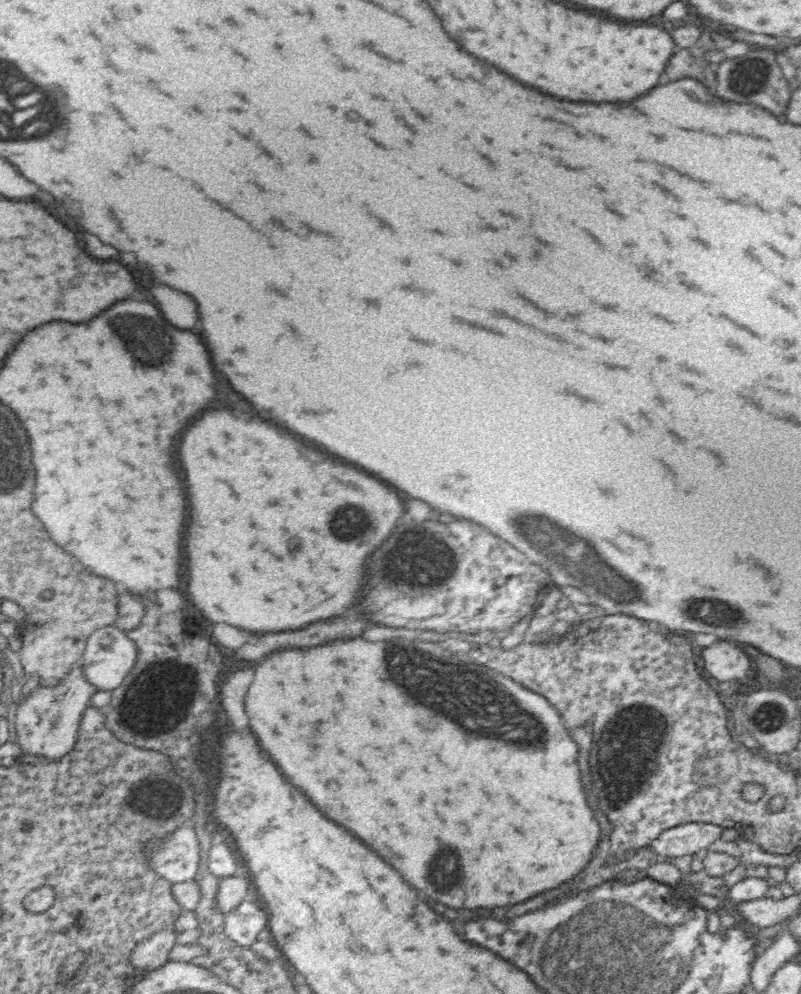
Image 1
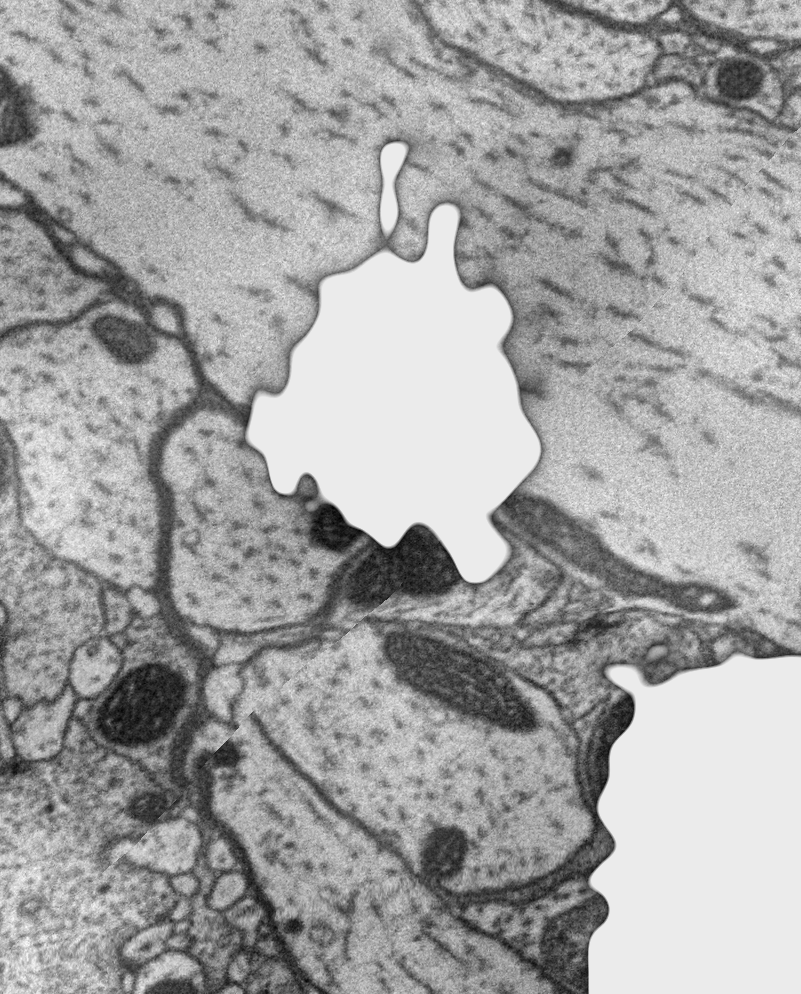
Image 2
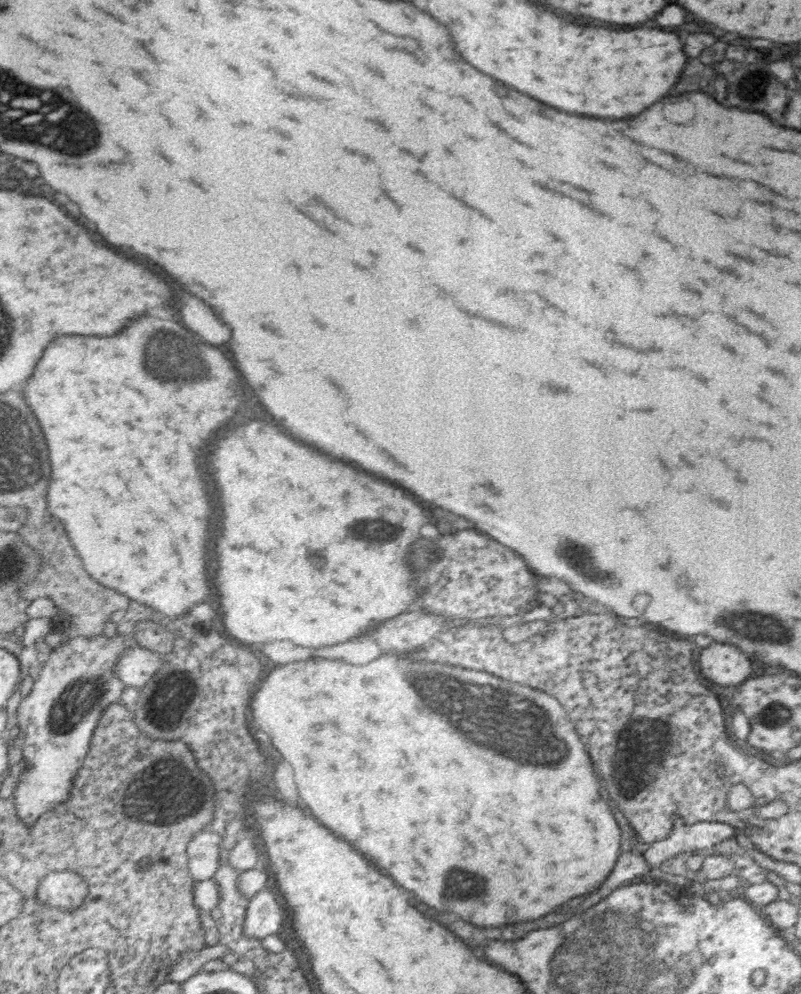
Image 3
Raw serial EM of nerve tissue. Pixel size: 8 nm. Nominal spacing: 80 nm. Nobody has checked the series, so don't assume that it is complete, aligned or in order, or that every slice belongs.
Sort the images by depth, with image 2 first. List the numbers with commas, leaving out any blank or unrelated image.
2, 1, 3

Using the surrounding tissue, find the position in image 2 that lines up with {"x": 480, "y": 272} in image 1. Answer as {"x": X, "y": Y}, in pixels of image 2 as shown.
{"x": 473, "y": 279}

